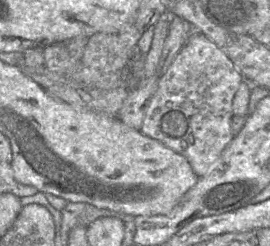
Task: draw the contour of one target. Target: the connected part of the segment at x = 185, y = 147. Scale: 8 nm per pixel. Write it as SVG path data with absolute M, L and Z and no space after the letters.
M193 32L188 38L185 45L182 47L180 52L177 54L177 56L173 60L170 67L160 78L157 89L148 104L148 107L144 116L144 120L142 122L142 126L140 129L141 133L147 137L150 137L152 139L155 139L161 142L167 148L184 156L189 162L194 173L198 177L204 176L212 169L214 164L218 161L222 151L231 142L231 140L234 137L234 134L232 133L231 126L230 126L231 117L234 115L232 112L232 103L233 103L234 96L237 90L239 89L242 81L243 81L242 75L240 74L238 69L235 67L233 62L228 58L228 56L222 50L220 50L213 41L208 39L202 33Z

